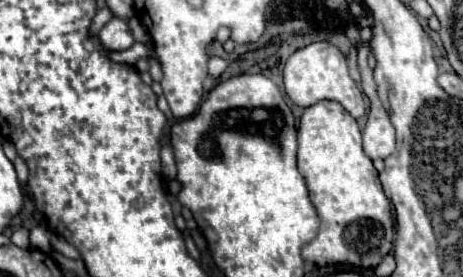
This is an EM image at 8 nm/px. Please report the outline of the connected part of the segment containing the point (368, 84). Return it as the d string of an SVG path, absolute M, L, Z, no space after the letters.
M357 45L357 59L359 59L359 71L363 77L363 91L369 97L369 117L363 129L363 151L371 159L385 159L395 151L395 129L389 121L387 111L383 109L377 91L375 91L375 81L373 73L367 65L367 57L371 53L371 45Z

